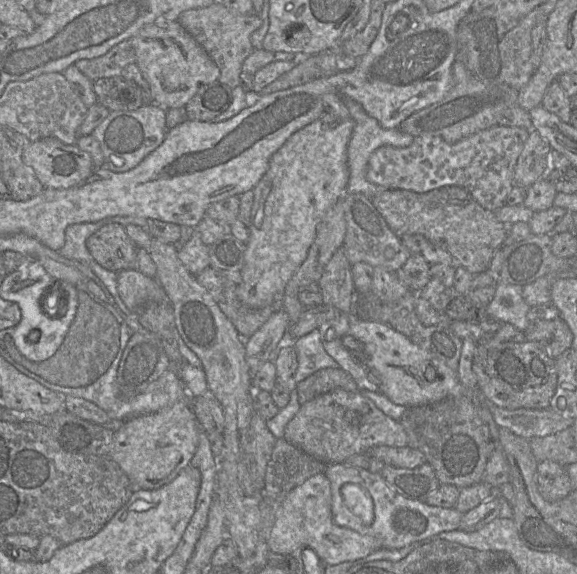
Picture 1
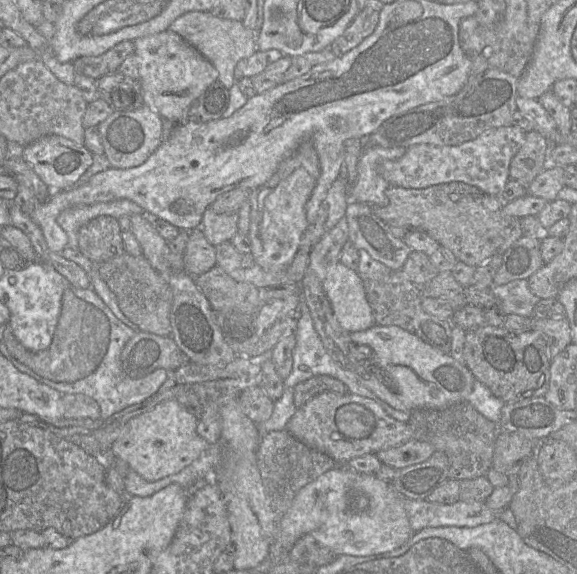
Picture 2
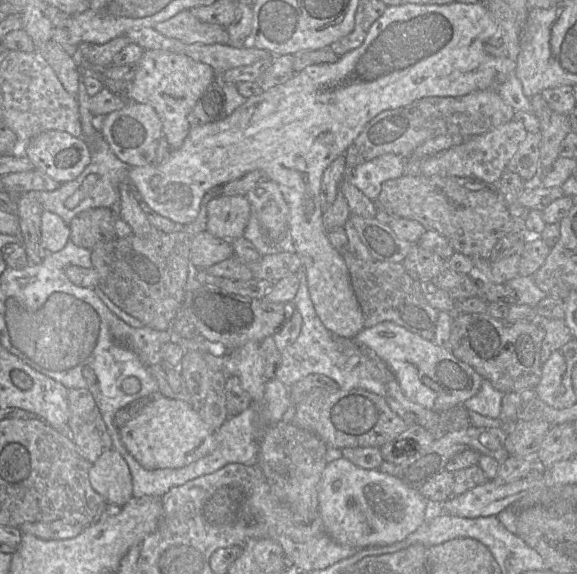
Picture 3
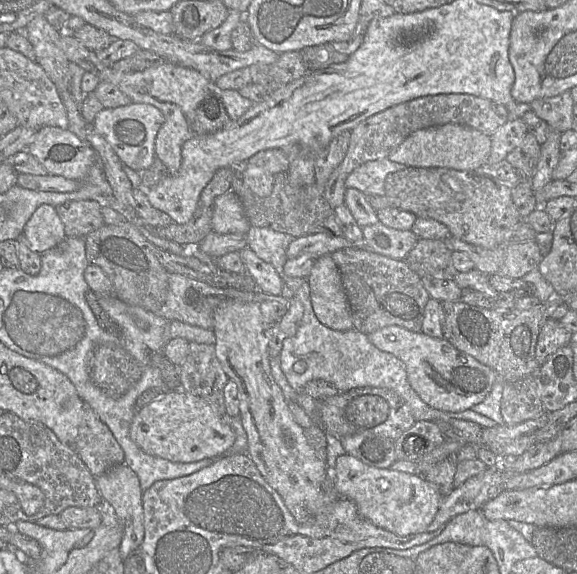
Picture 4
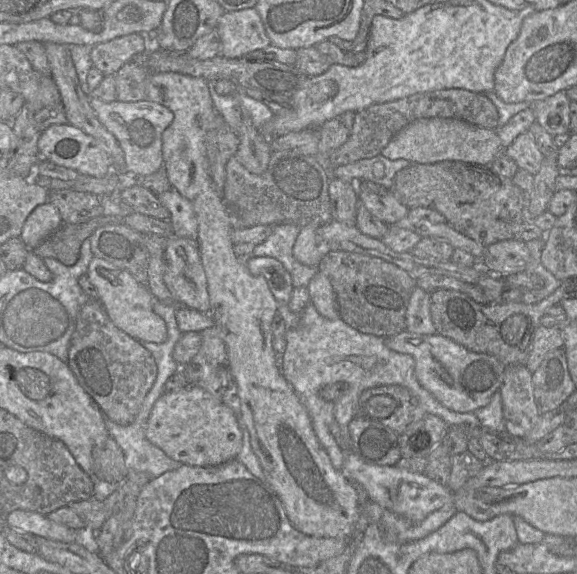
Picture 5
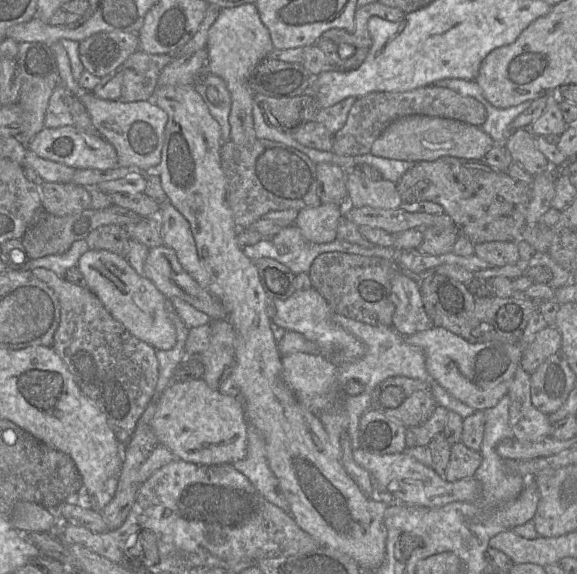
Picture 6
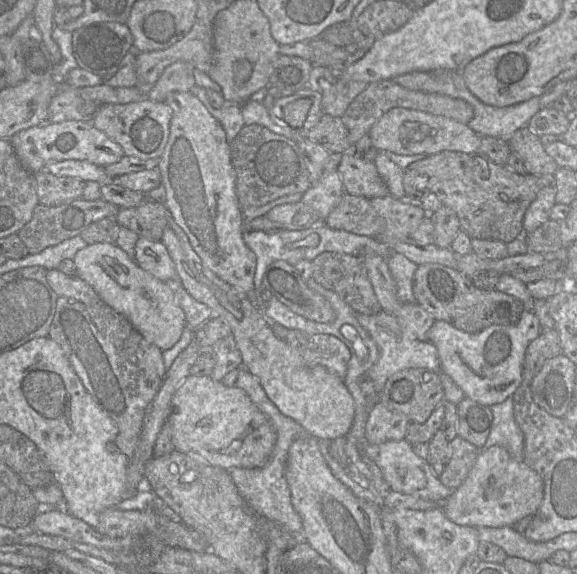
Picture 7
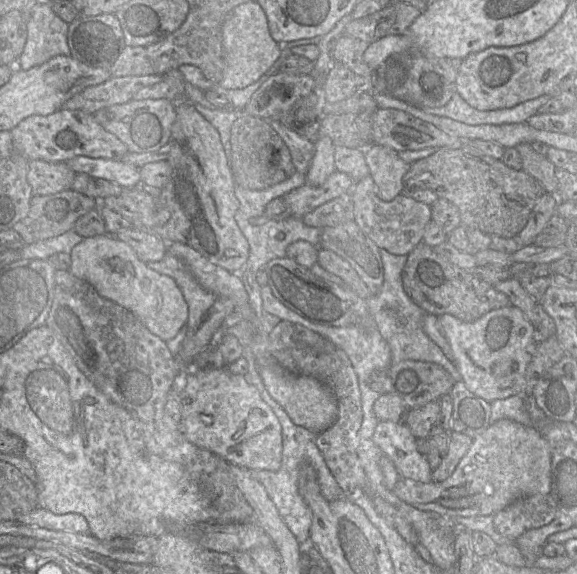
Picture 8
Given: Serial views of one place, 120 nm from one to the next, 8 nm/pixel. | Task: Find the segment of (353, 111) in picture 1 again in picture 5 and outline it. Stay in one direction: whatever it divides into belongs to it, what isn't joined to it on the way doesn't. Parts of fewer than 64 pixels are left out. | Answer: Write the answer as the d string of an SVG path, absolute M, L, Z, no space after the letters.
M379 154L373 158L359 160L350 164L338 166L331 171L331 177L356 183L359 180L370 180L390 189L396 173L411 165L405 159L390 160Z

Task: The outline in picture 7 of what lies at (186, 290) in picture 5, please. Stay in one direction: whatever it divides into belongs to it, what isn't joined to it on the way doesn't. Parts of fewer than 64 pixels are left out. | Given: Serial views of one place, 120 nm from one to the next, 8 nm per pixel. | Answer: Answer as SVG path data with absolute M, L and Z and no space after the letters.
M139 236L135 245L134 261L161 281L178 278L175 264L161 240L151 241Z

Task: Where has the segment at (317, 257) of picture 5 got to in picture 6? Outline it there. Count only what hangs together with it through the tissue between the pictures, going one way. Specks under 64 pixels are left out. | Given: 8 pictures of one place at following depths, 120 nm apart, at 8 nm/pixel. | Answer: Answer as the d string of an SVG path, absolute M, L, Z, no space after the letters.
M322 203L318 207L299 210L295 225L311 243L328 243L336 239L339 218L344 215L345 203Z

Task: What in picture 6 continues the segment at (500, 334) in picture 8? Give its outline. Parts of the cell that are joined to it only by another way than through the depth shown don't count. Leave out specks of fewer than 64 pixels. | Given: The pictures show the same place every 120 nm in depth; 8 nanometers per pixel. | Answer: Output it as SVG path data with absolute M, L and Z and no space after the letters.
M536 311L530 317L522 339L517 344L499 341L472 344L438 326L405 336L404 340L424 351L427 372L451 396L474 410L484 411L495 407L507 395L524 351L535 335L546 327L548 325L545 319L540 312Z

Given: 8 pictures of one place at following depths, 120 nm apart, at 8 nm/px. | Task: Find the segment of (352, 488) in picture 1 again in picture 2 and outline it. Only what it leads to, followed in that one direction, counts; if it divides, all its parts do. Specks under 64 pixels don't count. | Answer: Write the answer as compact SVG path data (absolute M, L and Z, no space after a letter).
M404 499L413 532L427 527L475 527L499 517L500 512L490 510L484 502L458 500L453 504L432 503L426 500Z

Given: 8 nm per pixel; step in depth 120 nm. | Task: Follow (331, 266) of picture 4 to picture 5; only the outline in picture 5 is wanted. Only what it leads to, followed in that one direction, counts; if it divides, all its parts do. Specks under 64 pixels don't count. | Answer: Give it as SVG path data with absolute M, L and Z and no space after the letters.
M318 271L308 284L310 301L323 317L330 320L340 319L336 294L329 279Z

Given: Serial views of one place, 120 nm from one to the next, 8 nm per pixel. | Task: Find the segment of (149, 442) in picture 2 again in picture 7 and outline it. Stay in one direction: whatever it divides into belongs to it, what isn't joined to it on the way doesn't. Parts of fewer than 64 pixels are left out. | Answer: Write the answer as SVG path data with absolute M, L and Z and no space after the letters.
M188 375L173 394L166 422L171 429L174 450L200 457L213 466L231 468L259 468L265 466L273 452L277 432L271 421L238 387L227 387L210 376Z

